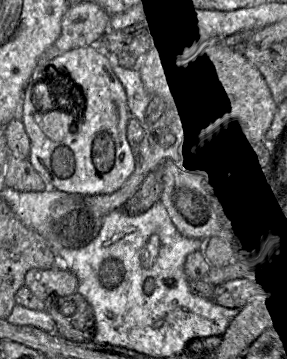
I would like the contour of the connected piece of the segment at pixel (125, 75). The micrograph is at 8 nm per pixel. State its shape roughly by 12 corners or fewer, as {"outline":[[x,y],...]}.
{"outline":[[108,56],[125,89],[131,116],[147,126],[151,100],[138,69],[123,68]]}

